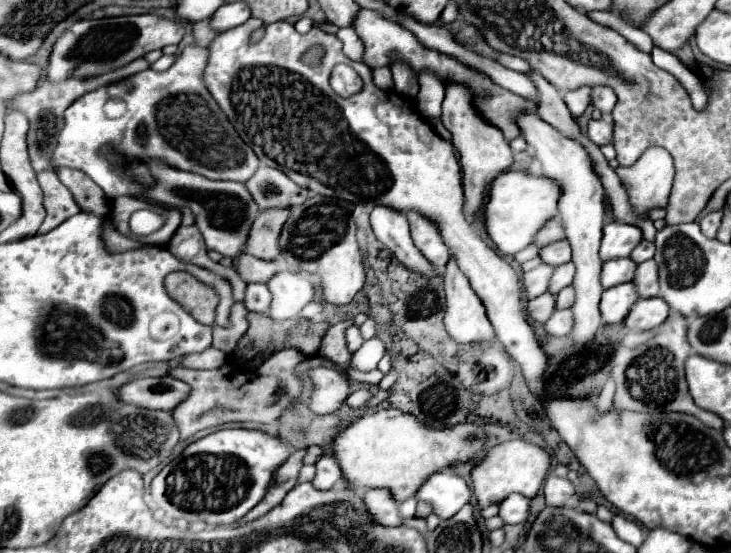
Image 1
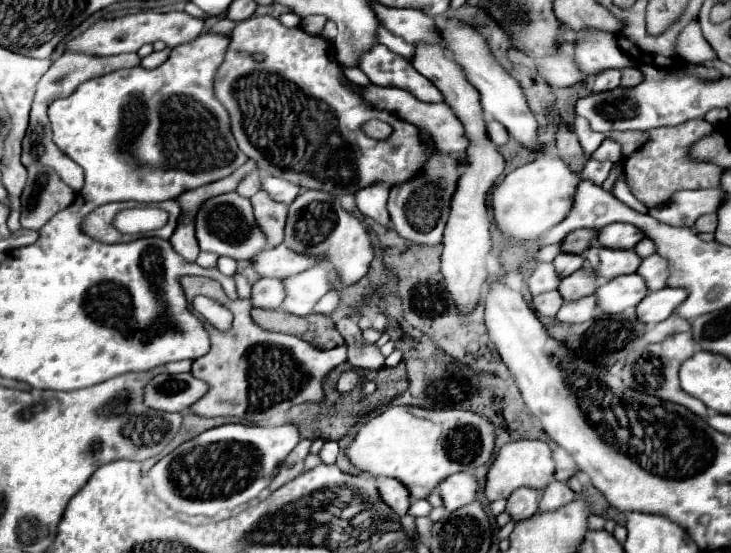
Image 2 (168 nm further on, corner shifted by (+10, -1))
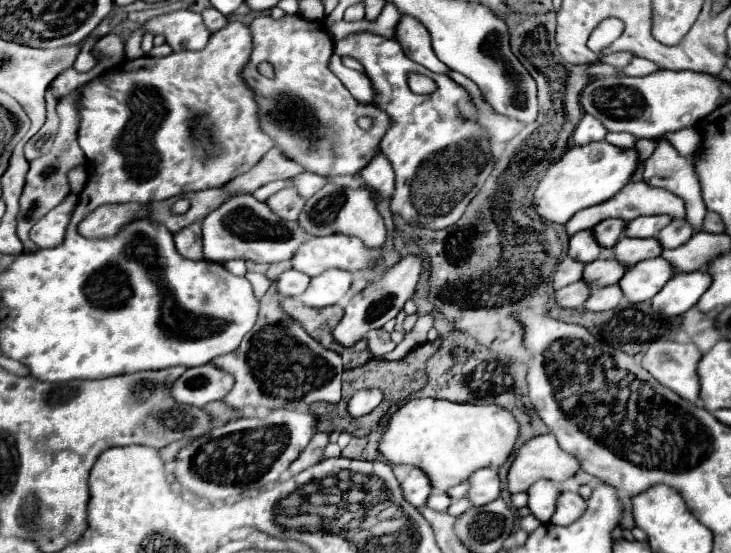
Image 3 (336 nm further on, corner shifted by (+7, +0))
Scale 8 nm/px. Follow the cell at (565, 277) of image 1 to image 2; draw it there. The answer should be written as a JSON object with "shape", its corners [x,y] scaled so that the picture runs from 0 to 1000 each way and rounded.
{"shape":[[[765,458],[762,465],[759,465],[759,483],[762,483],[762,494],[765,494],[765,501],[776,501],[776,497],[781,497],[781,494],[787,494],[789,486],[795,486],[795,483],[800,483],[800,465],[795,465],[795,461],[778,461],[778,458]]]}

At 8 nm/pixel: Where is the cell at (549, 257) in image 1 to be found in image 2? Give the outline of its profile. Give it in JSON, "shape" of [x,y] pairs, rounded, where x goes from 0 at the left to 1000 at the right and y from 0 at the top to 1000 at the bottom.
{"shape":[[[789,414],[789,418],[781,418],[770,432],[770,439],[767,439],[767,454],[795,461],[795,458],[800,458],[811,443],[814,429],[817,429],[817,418],[811,418],[811,414]]]}

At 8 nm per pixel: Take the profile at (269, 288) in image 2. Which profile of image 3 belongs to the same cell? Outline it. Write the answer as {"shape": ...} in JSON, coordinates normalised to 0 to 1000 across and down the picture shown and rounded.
{"shape":[[[391,488],[378,503],[378,524],[386,535],[399,535],[402,539],[402,535],[410,535],[419,524],[421,510],[424,510],[424,499],[410,495],[405,488]]]}

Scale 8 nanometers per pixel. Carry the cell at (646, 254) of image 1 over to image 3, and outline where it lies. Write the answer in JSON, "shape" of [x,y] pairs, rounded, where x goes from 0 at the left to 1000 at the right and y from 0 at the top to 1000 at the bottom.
{"shape":[[[919,398],[908,416],[900,423],[900,438],[906,448],[925,448],[949,423],[949,416],[941,409],[938,398]]]}

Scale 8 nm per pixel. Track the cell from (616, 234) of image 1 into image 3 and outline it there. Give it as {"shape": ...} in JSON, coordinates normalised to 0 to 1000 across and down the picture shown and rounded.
{"shape":[[[876,391],[856,405],[854,427],[859,430],[892,430],[897,427],[911,405],[917,405],[914,391]]]}

